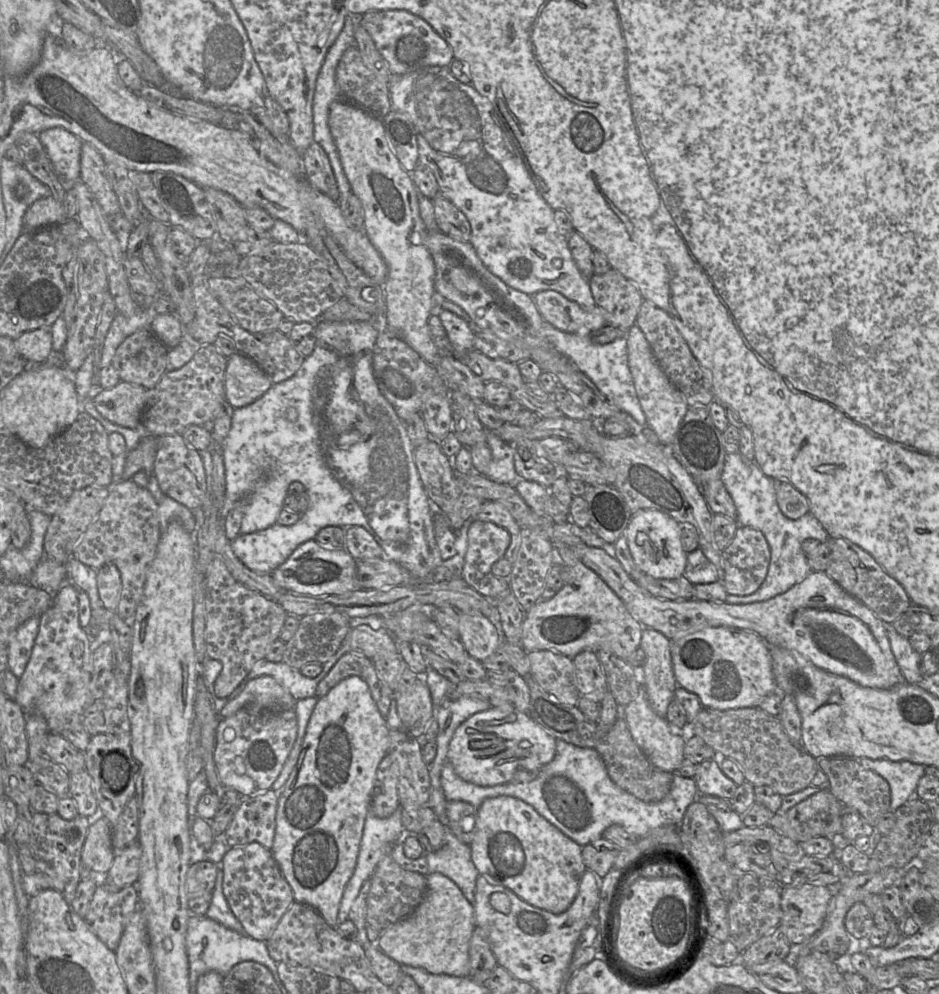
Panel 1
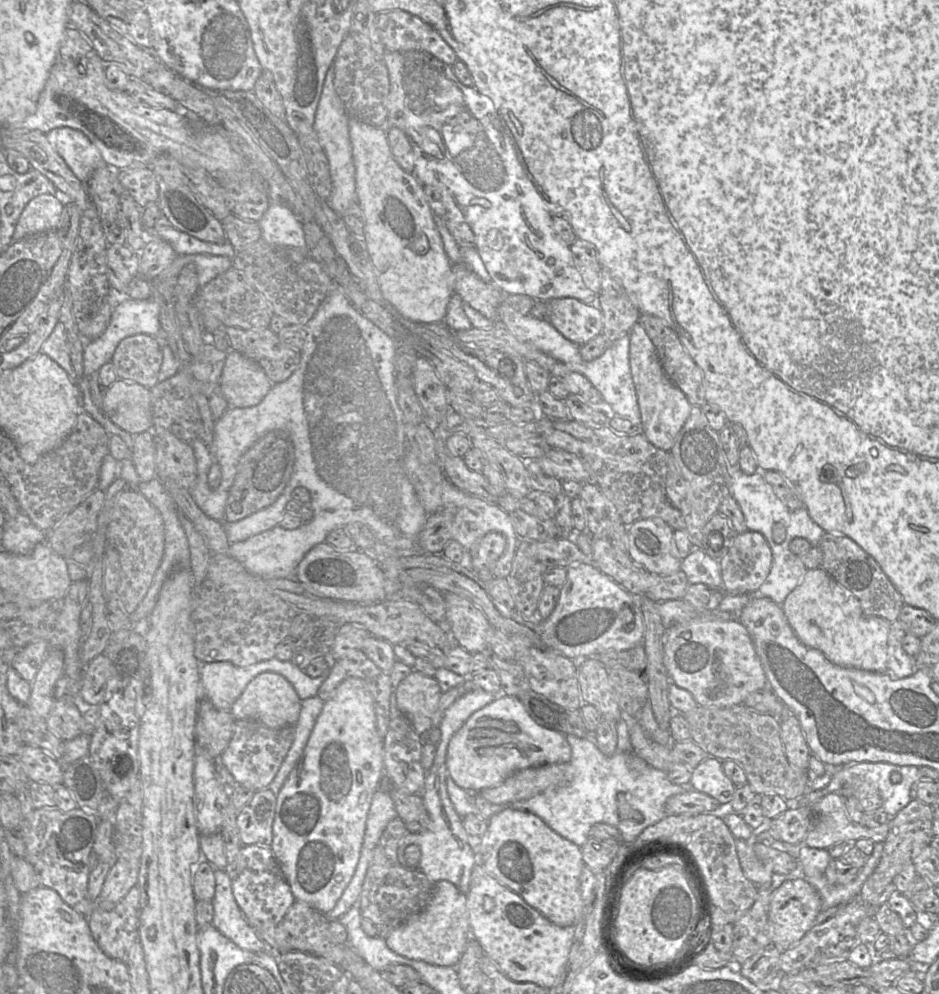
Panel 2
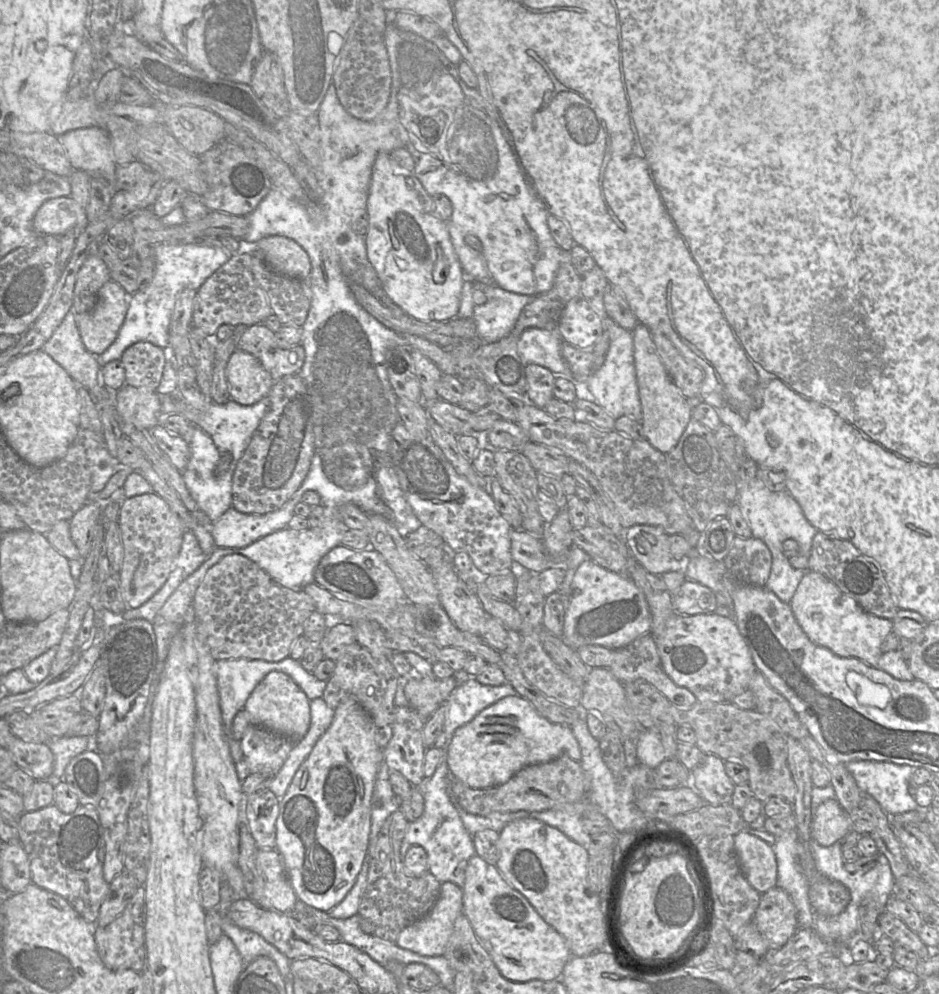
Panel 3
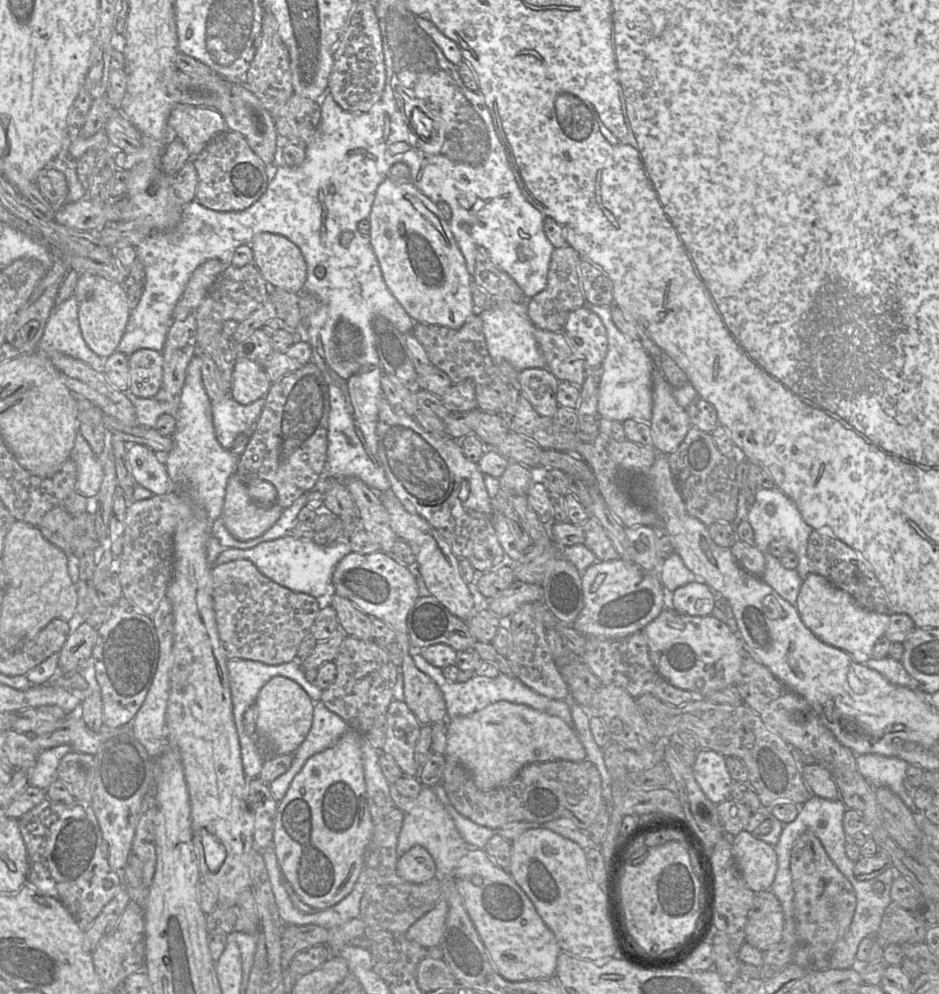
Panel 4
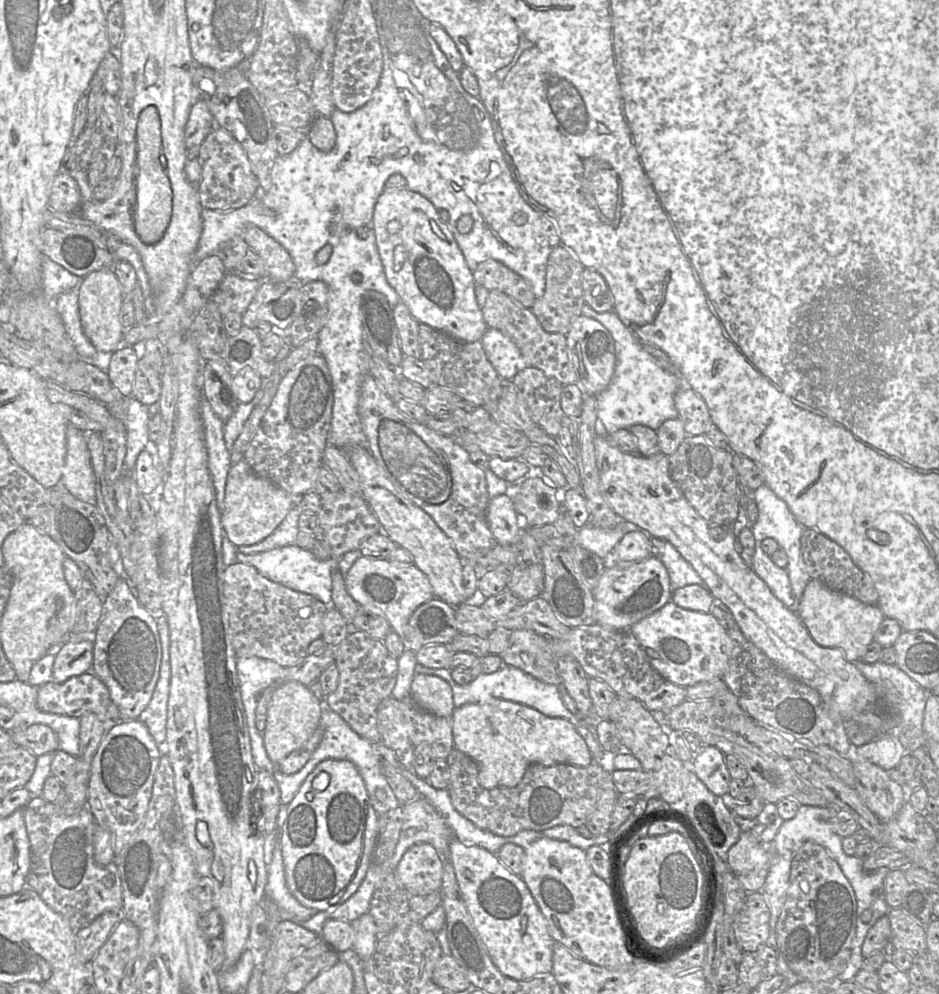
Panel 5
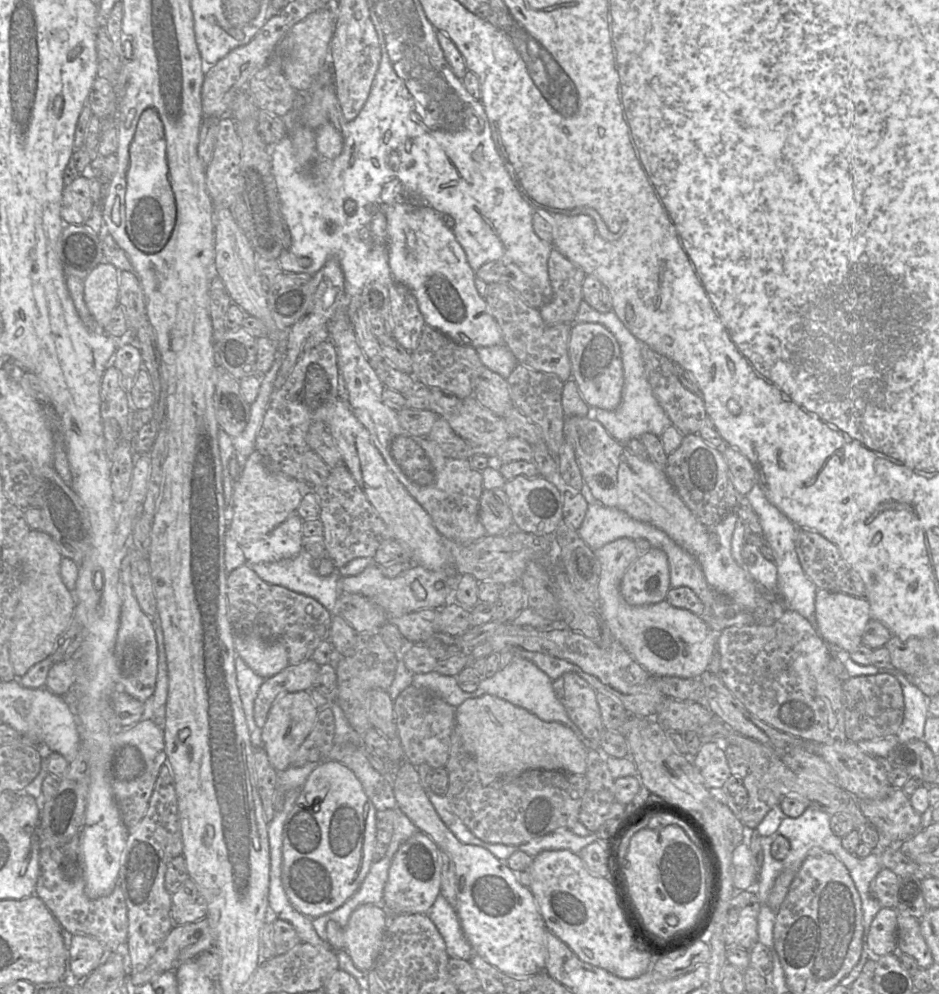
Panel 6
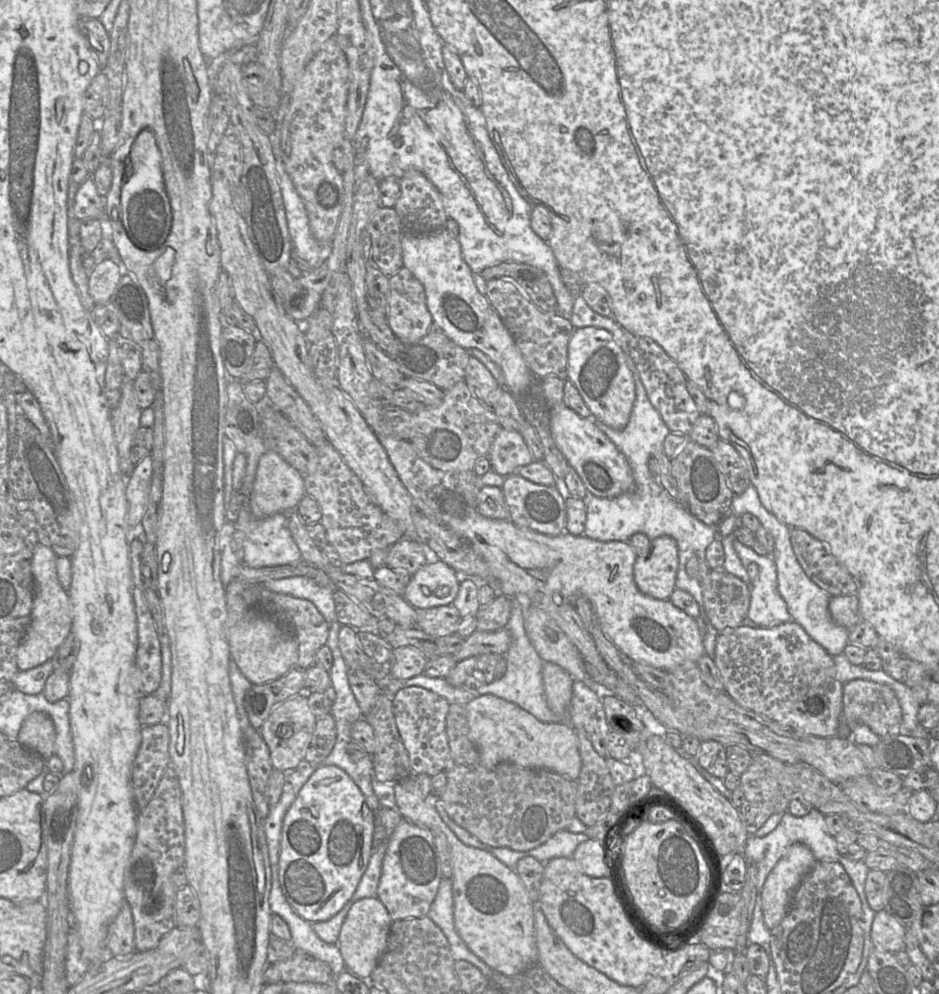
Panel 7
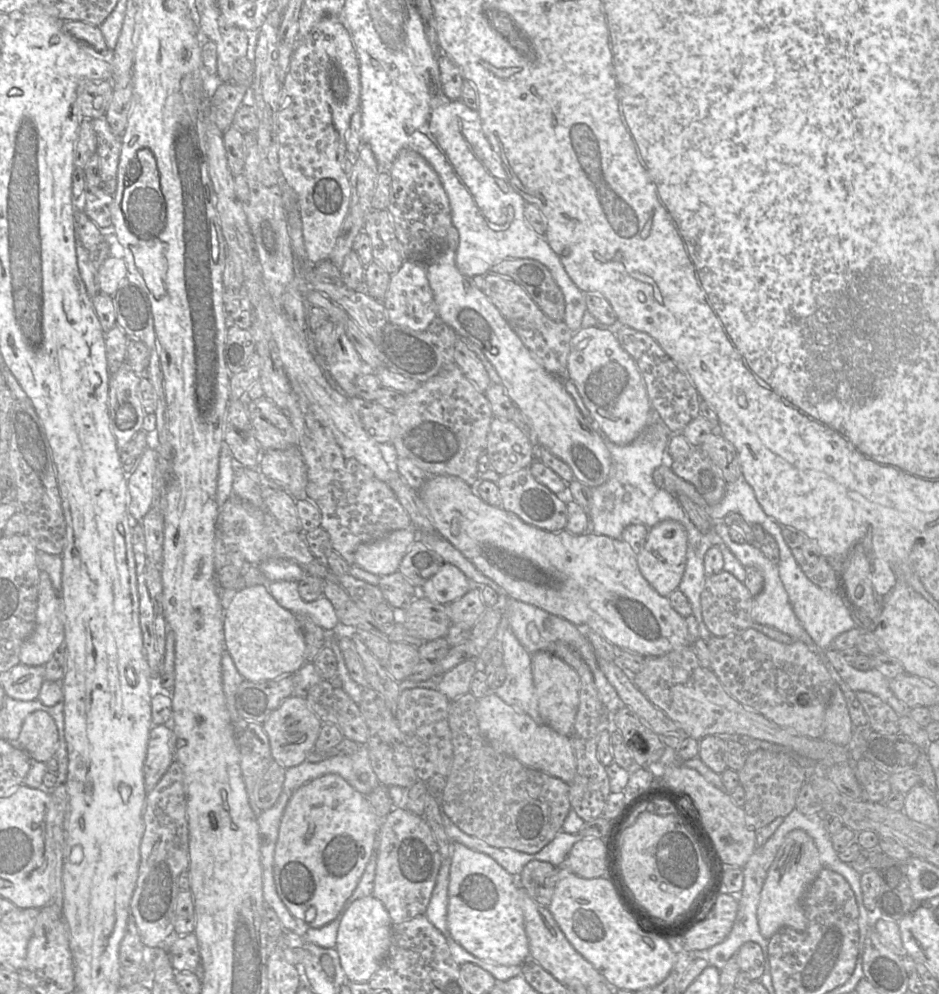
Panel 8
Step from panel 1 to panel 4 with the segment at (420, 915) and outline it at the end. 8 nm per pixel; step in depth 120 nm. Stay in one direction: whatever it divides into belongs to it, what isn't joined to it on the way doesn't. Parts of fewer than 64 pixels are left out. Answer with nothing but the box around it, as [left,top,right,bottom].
[405,897,448,949]

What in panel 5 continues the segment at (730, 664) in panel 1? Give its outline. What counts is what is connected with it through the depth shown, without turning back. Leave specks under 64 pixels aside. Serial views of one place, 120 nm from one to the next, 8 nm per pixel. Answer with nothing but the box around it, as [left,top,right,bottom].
[629,600,733,688]

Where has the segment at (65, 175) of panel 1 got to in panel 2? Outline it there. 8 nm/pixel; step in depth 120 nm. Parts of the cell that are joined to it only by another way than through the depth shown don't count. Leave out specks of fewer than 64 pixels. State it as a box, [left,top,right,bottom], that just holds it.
[45,127,108,184]

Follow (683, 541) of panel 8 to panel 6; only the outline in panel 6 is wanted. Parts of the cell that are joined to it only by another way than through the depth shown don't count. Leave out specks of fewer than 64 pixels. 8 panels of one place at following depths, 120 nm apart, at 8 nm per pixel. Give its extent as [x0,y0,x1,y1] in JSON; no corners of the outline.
[620,547,671,606]

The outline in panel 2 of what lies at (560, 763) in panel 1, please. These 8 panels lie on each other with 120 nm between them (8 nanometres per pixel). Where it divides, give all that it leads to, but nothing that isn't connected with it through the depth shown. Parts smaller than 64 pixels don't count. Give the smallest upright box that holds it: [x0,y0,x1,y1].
[446,735,693,848]

